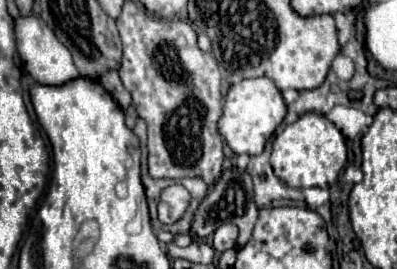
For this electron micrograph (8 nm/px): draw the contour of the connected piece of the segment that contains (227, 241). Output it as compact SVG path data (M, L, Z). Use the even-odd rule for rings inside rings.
M222 224L216 232L214 232L214 248L218 252L236 248L236 238L238 238L238 228L234 224Z

